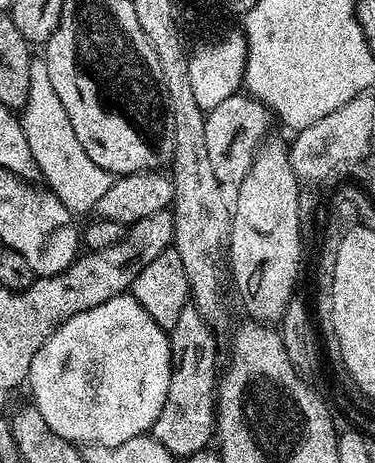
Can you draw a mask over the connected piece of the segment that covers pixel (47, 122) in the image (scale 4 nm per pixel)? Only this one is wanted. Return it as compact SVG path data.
M31 60L28 99L25 109L21 110L20 120L28 139L28 147L32 147L32 155L38 164L39 174L42 179L46 179L45 184L50 192L57 195L60 203L64 203L71 214L90 213L97 201L108 191L112 177L96 167L96 163L88 159L88 151L80 147L80 139L76 139L76 131L72 131L72 123L64 111L64 103L60 103L60 95L56 95L52 88L52 79L48 79L45 60Z

